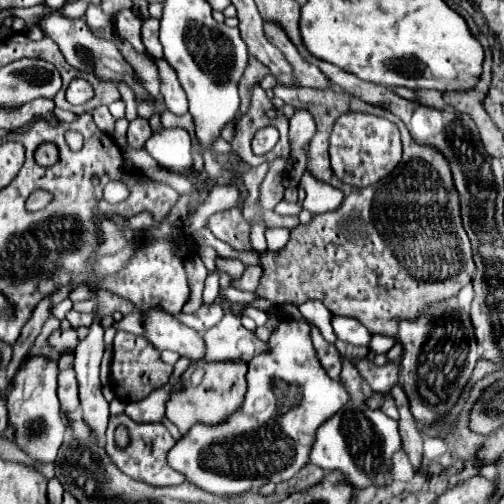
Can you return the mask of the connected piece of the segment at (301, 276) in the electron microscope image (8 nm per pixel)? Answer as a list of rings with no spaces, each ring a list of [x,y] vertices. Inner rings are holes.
[[[272,88],[274,96],[282,98],[286,104],[294,106],[296,110],[306,108],[314,120],[316,120],[316,134],[310,140],[308,148],[308,170],[314,178],[332,184],[344,192],[342,206],[332,212],[314,214],[310,224],[298,224],[292,228],[292,236],[280,252],[260,252],[260,266],[262,266],[262,278],[260,286],[282,286],[282,278],[290,278],[286,284],[286,290],[281,294],[267,294],[268,300],[276,305],[294,304],[301,305],[306,300],[320,300],[332,314],[358,318],[370,334],[382,334],[382,336],[394,336],[398,330],[398,322],[404,318],[416,318],[420,312],[424,312],[432,302],[446,300],[450,296],[456,296],[458,290],[464,284],[472,282],[472,276],[476,272],[470,240],[462,228],[460,220],[460,198],[452,182],[450,166],[446,158],[436,152],[436,148],[420,146],[412,140],[404,124],[386,112],[384,108],[376,108],[372,104],[366,104],[354,96],[346,96],[338,90],[314,90],[314,88]],[[338,108],[368,108],[368,114],[386,118],[398,126],[398,130],[404,130],[404,160],[398,168],[394,168],[384,180],[368,186],[368,188],[352,188],[348,184],[342,184],[332,168],[328,158],[328,146],[330,146],[330,132],[334,122],[338,120]]]

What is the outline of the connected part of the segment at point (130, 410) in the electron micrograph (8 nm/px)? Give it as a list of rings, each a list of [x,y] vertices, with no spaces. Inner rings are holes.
[[[154,390],[150,392],[148,398],[142,398],[138,402],[130,402],[126,406],[126,414],[134,420],[134,422],[140,422],[140,424],[150,424],[150,422],[156,422],[164,416],[164,404],[166,404],[166,398],[168,392],[172,390]]]

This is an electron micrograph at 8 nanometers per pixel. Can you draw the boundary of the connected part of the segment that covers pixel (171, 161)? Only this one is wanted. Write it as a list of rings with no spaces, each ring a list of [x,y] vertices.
[[[162,128],[144,144],[146,152],[168,170],[184,170],[192,166],[190,134],[184,128]]]

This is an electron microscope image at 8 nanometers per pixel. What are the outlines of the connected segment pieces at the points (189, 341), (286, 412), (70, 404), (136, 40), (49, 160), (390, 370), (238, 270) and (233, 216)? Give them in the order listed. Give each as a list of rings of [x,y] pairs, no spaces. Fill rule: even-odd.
[[[160,306],[142,310],[144,314],[144,336],[158,348],[158,350],[172,350],[180,356],[190,356],[192,360],[200,360],[204,356],[204,340],[202,336],[180,324],[176,316],[166,312]]]
[[[282,318],[268,340],[270,350],[254,356],[248,362],[246,374],[246,396],[244,404],[224,420],[224,424],[194,424],[188,434],[184,434],[176,446],[168,452],[168,464],[174,470],[182,472],[198,488],[218,494],[234,496],[248,490],[260,490],[268,482],[286,482],[290,480],[306,462],[316,440],[316,428],[336,414],[348,400],[348,392],[338,380],[332,380],[322,368],[316,350],[310,340],[310,324],[304,320]]]
[[[66,368],[58,374],[58,398],[64,414],[70,414],[78,408],[78,382],[72,368]]]
[[[124,10],[116,16],[116,28],[118,28],[120,36],[124,40],[128,40],[138,52],[146,52],[144,44],[140,40],[140,26],[142,26],[142,20],[132,10]]]
[[[44,142],[34,150],[34,158],[40,166],[54,166],[58,162],[58,148],[50,142]]]
[[[360,360],[356,362],[356,368],[376,392],[390,392],[398,382],[398,364],[394,362],[388,362],[386,366],[374,366],[368,360]]]
[[[218,256],[216,258],[216,268],[220,272],[230,274],[232,278],[236,278],[236,276],[240,276],[244,272],[244,264],[240,260],[236,260],[236,258],[222,258],[222,256]]]
[[[228,210],[208,220],[210,232],[234,250],[252,250],[250,246],[250,224],[244,220],[240,210]]]

